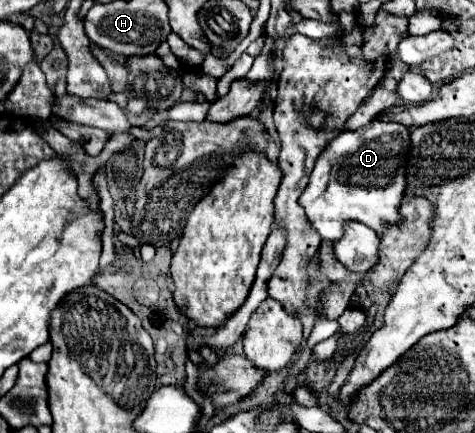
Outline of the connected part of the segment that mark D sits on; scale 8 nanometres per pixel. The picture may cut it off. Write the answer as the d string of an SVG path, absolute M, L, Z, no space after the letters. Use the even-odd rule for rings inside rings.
M379 119L355 131L343 131L327 143L327 149L315 161L309 185L299 197L299 205L321 239L337 241L349 219L365 223L375 231L387 229L387 223L401 223L399 205L407 185L403 163L407 163L409 145L407 127Z

